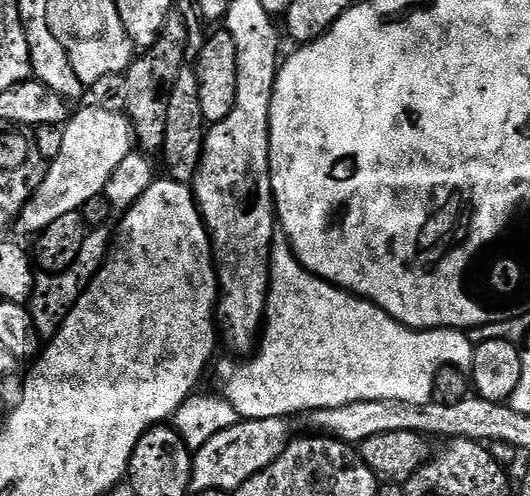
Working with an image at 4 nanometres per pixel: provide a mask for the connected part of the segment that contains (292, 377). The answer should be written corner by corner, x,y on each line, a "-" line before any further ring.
278,230
270,247
270,293
256,351
249,358
234,359
238,361
219,359
218,369
216,364
213,372
218,379
217,391
232,404
242,420
294,418
297,412
309,414
317,408
343,408
352,402
395,400
431,403
436,373
449,367
469,369
474,363
474,349
475,345
470,343
465,331
456,328
406,328
370,301
312,275
294,257
286,233

